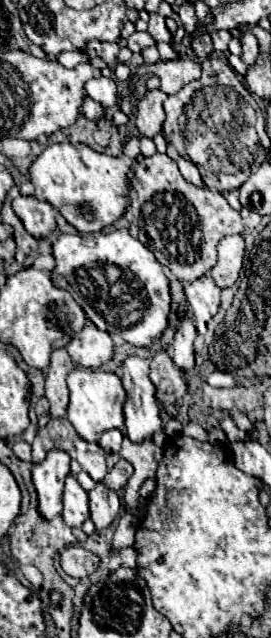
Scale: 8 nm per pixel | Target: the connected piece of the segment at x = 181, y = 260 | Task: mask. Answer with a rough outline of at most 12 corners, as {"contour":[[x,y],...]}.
{"contour":[[159,152],[137,162],[137,238],[181,282],[243,232],[219,192]]}

